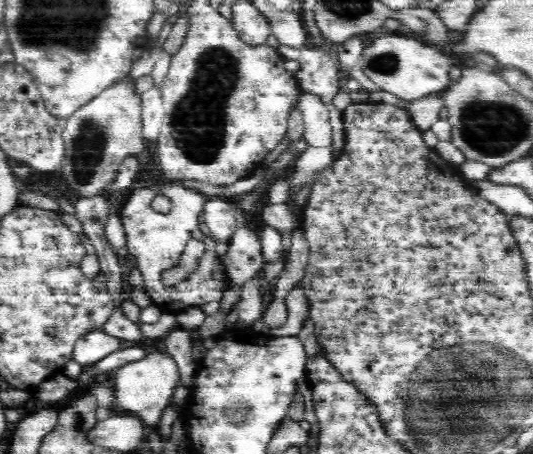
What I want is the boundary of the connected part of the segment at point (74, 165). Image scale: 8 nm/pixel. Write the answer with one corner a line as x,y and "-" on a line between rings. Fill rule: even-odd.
123,74
105,86
97,96
64,117
62,138
66,156
61,174
69,188
79,196
92,196
102,192
117,174
123,160
129,156
137,158
137,154
145,150
142,98
135,88
135,80
128,74

